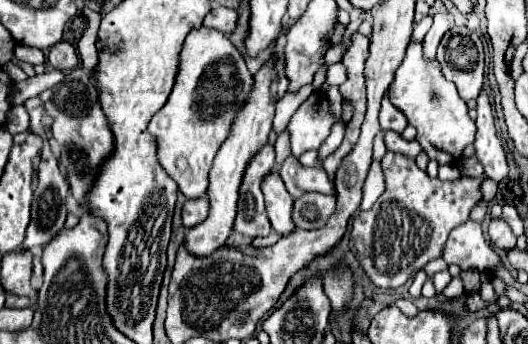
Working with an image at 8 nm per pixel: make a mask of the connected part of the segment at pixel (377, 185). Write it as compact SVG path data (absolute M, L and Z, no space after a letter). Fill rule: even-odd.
M372 161L366 183L364 183L364 199L362 199L360 209L368 211L382 193L384 193L384 173L380 167L380 161Z

